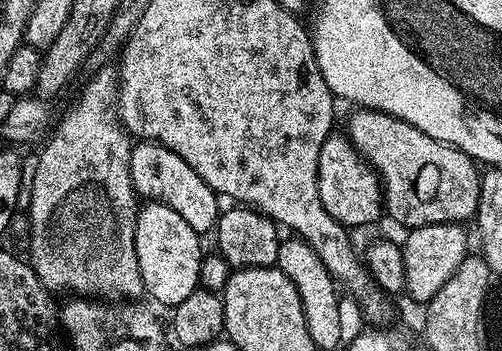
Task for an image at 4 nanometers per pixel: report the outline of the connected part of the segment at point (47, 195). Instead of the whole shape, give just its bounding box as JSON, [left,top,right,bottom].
[26,65,145,301]

